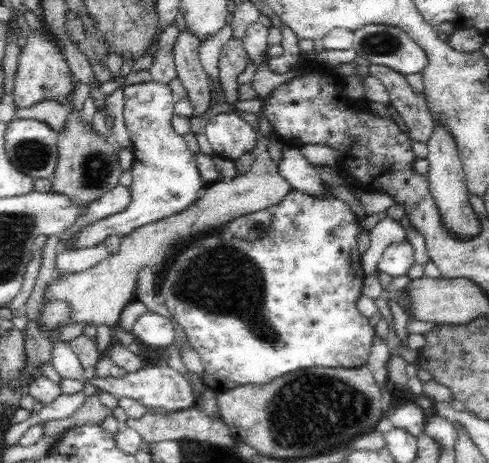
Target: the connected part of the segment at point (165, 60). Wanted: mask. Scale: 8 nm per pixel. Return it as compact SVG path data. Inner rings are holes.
M176 22L168 25L161 34L159 49L155 52L155 61L149 72L153 82L168 86L171 80L177 78L177 70L173 59L173 46L180 34Z

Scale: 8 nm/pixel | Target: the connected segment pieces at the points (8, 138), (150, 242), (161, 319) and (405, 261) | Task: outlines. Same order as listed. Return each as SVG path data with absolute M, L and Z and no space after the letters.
M26 118L13 119L5 131L5 150L10 163L30 178L52 178L55 173L59 153L58 134L48 124Z
M268 95L261 100L263 105L260 114L243 115L244 120L256 133L256 145L253 151L256 161L244 176L224 182L218 180L218 184L214 184L212 188L206 188L203 196L189 206L188 210L181 211L180 214L169 215L128 234L121 240L118 254L107 256L91 269L79 273L56 275L42 290L43 303L46 304L48 301L68 303L70 316L68 316L66 325L83 322L85 326L86 324L106 325L110 327L110 330L114 330L119 324L124 307L134 300L133 295L135 295L140 270L150 264L154 267L162 265L171 256L176 246L190 241L191 238L206 234L210 230L220 230L236 218L259 212L264 208L274 208L286 196L291 186L280 176L277 163L270 159L267 152L268 138L264 136L264 132L260 131L259 123L265 115Z
M146 311L138 317L132 333L142 345L169 347L176 338L175 322L154 311Z
M407 240L392 242L386 246L386 250L380 254L380 260L376 262L375 272L384 272L391 277L404 277L406 271L415 263L415 250Z

